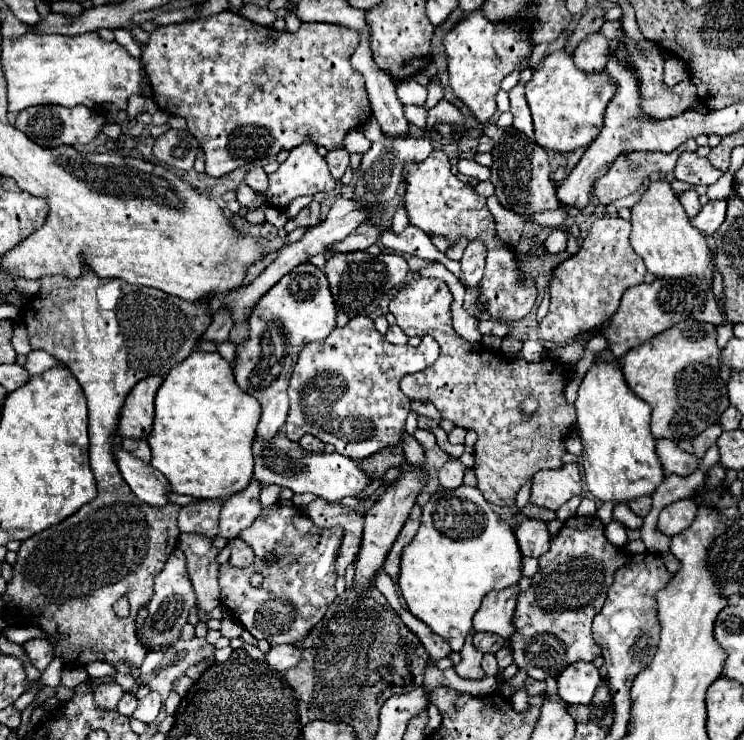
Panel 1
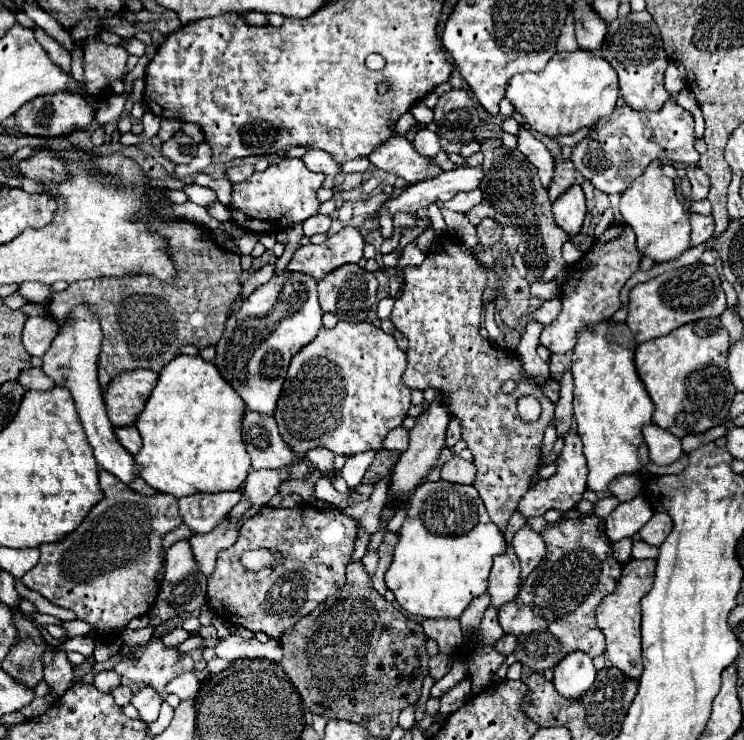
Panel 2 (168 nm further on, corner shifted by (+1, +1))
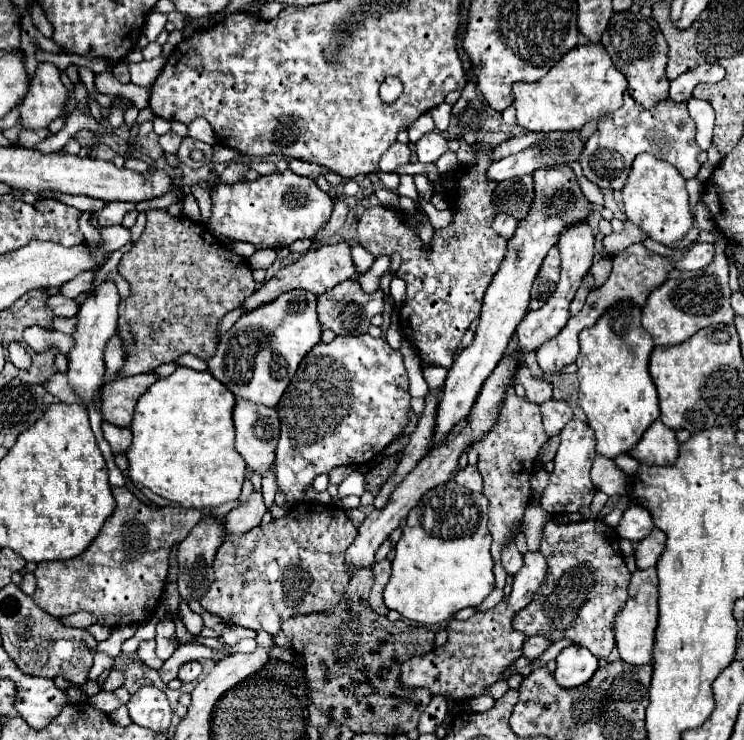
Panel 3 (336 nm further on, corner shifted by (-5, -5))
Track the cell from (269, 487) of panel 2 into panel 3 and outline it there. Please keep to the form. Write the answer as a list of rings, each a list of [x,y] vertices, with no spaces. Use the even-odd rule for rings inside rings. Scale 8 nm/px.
[[[345,335],[335,337],[331,343],[317,343],[299,365],[295,379],[291,379],[287,391],[283,393],[277,413],[281,419],[281,437],[277,443],[277,483],[279,491],[285,493],[287,503],[303,501],[305,487],[321,475],[329,473],[339,465],[365,465],[377,457],[389,443],[401,437],[407,425],[409,405],[409,379],[403,367],[403,355],[389,347],[385,339],[375,339],[365,335]]]

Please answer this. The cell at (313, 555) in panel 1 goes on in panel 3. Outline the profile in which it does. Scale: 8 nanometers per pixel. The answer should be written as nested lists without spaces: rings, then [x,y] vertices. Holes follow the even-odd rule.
[[[303,501],[301,505],[291,507],[287,515],[273,519],[263,527],[255,527],[243,535],[227,535],[213,561],[215,581],[199,603],[207,613],[219,617],[227,625],[241,625],[253,631],[263,629],[269,635],[277,635],[281,631],[281,619],[297,613],[305,615],[327,611],[339,603],[351,579],[351,573],[345,567],[343,551],[347,551],[347,547],[353,543],[355,531],[357,529],[341,507]]]

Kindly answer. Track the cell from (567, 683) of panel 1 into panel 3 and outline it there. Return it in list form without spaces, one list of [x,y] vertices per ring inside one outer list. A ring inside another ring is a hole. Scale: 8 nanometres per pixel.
[[[571,645],[571,647],[565,647],[557,657],[555,679],[561,687],[571,689],[587,683],[587,679],[591,679],[597,667],[599,667],[597,657],[589,649]]]

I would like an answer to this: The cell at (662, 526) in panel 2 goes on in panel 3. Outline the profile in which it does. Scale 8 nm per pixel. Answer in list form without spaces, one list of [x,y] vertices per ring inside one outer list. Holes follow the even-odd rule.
[[[653,529],[643,541],[639,541],[637,549],[635,549],[635,561],[637,561],[637,569],[647,569],[647,567],[655,567],[661,553],[663,553],[663,545],[665,545],[665,533],[659,529]]]

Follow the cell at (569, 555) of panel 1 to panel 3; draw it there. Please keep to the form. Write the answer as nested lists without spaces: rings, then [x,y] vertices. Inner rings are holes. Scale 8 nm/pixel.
[[[549,519],[543,527],[539,553],[547,559],[547,575],[533,601],[515,615],[513,627],[525,635],[545,635],[553,643],[571,639],[607,659],[615,647],[615,617],[627,603],[629,571],[625,567],[619,535],[601,519],[559,523]]]

